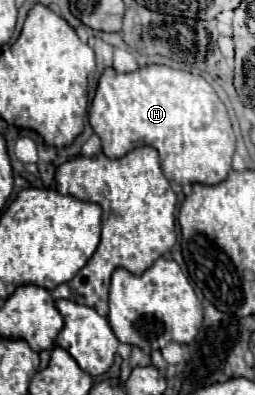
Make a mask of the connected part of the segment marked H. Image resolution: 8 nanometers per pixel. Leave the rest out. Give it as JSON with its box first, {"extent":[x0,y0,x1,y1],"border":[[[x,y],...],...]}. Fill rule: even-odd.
{"extent":[88,64,236,184],"border":[[[162,64],[142,66],[126,74],[120,74],[114,68],[106,68],[98,82],[88,118],[94,132],[100,136],[102,152],[108,158],[120,158],[138,146],[154,146],[160,152],[162,172],[170,182],[176,180],[178,184],[218,184],[232,170],[230,164],[236,146],[232,122],[228,118],[226,106],[216,96],[214,88],[198,74]]]}

